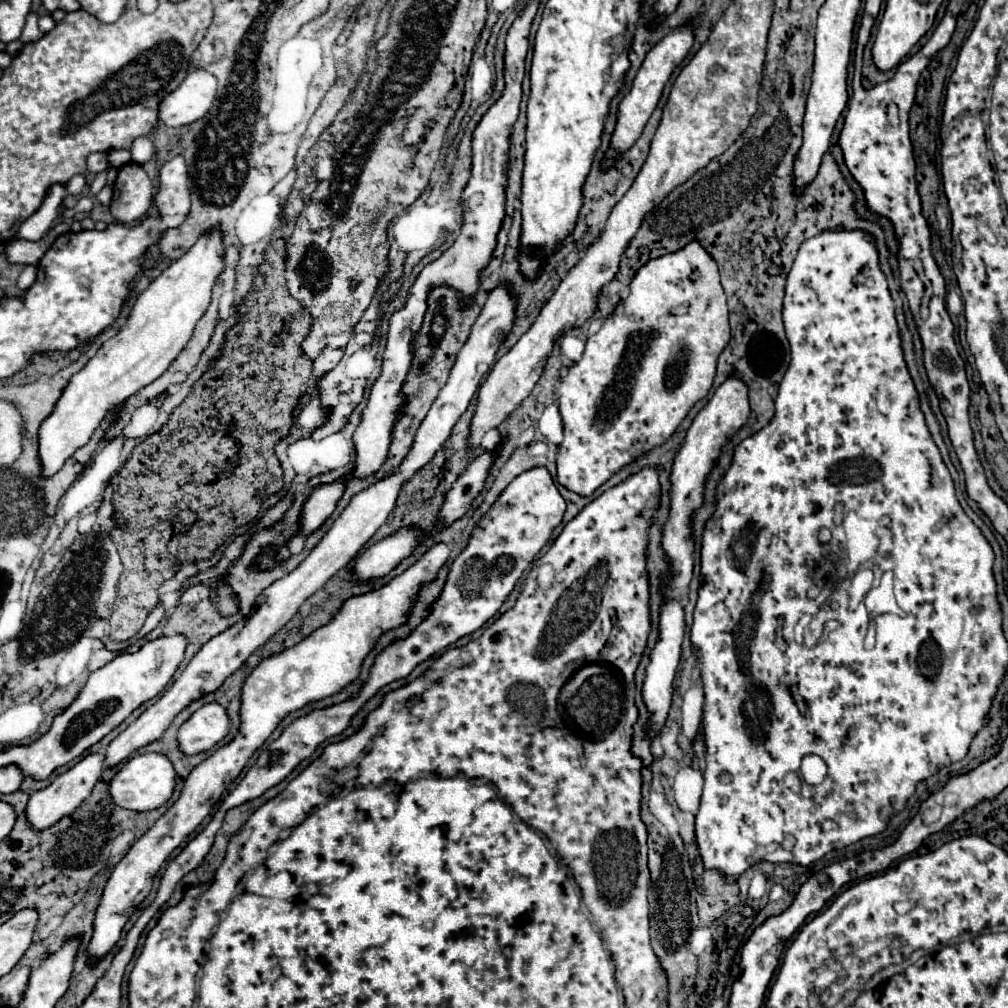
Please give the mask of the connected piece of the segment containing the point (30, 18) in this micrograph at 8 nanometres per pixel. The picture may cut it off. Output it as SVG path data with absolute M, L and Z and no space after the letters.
M33 12L27 16L27 20L20 38L24 44L35 42L43 36L43 33L40 31L38 26L38 19L39 16Z

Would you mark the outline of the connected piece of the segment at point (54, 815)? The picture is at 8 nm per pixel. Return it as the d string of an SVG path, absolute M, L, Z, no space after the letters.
M89 754L79 764L75 764L69 772L57 776L51 782L51 786L47 786L45 790L33 792L29 802L27 802L27 808L25 808L25 816L27 816L27 822L31 824L31 828L41 832L41 830L55 826L65 816L73 814L83 804L83 800L91 794L95 782L101 778L101 774L103 774L103 756L101 754Z

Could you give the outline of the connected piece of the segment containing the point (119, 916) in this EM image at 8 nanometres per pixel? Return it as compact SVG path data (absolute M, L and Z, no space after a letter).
M435 544L427 554L423 554L423 558L415 566L411 566L411 570L405 570L387 586L373 590L371 594L349 598L327 626L315 630L301 644L263 660L251 672L243 686L241 728L235 740L213 752L189 774L179 800L163 814L163 818L159 818L159 822L155 822L151 830L143 834L143 838L139 838L129 848L125 858L113 868L105 884L99 908L95 912L93 936L87 946L89 966L95 966L117 944L129 916L151 892L153 878L157 876L159 868L165 864L169 854L179 848L191 832L195 832L195 828L205 820L205 816L209 816L213 804L221 798L229 780L233 782L241 774L251 754L273 734L273 730L285 716L311 702L339 694L347 684L359 678L361 664L377 644L379 636L387 630L403 626L409 620L411 608L417 602L421 586L437 578L437 572L449 560L449 552L451 550L447 544Z

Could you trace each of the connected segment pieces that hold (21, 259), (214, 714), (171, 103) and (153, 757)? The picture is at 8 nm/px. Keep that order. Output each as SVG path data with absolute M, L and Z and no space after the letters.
M45 238L39 242L27 242L27 240L15 240L7 246L5 254L9 258L9 262L17 262L17 264L37 264L43 254L45 254Z
M217 704L201 706L179 730L179 746L185 754L199 754L203 750L211 750L217 742L221 742L231 728L231 720L227 710Z
M201 68L187 74L179 88L159 106L159 120L167 126L187 126L203 118L213 106L217 92L217 78Z
M137 754L129 758L123 764L123 768L115 774L115 778L109 784L109 790L117 806L143 812L143 810L153 810L163 806L173 796L175 778L177 778L177 772L165 754Z

